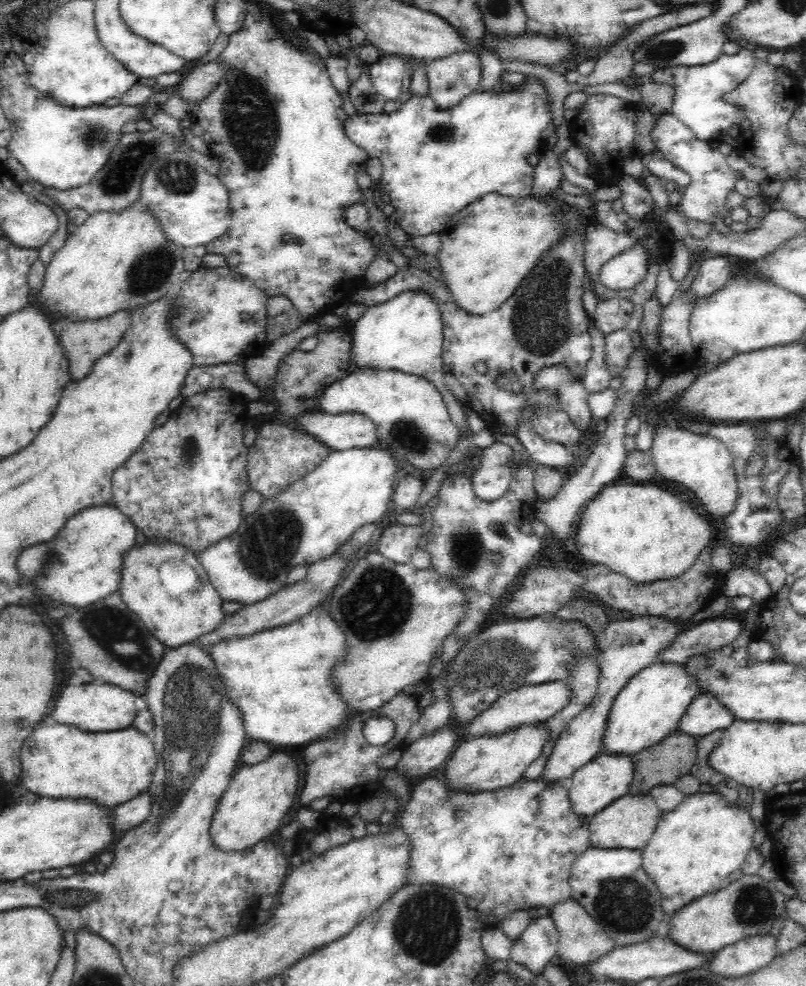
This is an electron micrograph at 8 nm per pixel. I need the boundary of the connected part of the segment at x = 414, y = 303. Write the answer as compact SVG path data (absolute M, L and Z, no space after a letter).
M406 291L397 294L385 303L368 307L368 310L358 320L354 321L352 328L352 365L354 368L368 367L370 369L398 369L408 374L418 375L429 380L442 395L448 408L452 423L458 427L460 436L455 448L442 466L436 468L432 477L427 481L425 489L420 494L418 502L422 509L437 495L437 491L446 476L448 467L460 460L466 453L473 440L468 440L469 425L461 408L461 402L456 400L448 385L444 383L442 370L442 313L438 311L438 303L426 291Z

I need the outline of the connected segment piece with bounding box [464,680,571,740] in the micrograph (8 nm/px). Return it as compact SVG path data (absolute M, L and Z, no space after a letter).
M554 680L542 684L527 684L516 687L512 692L500 696L485 711L482 711L474 720L467 723L466 739L478 735L499 735L527 724L544 723L544 720L560 712L568 704L571 688L564 680Z

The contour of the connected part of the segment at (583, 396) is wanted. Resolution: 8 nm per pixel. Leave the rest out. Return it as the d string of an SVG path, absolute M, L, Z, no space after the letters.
M566 365L545 366L536 373L533 386L554 391L562 410L568 414L574 427L578 427L582 434L591 432L594 419L587 403L589 393L581 379L572 378Z

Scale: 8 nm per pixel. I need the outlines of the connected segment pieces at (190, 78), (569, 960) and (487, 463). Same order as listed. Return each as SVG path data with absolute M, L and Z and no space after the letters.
M215 59L200 64L178 84L180 88L174 94L180 95L191 105L196 104L210 95L210 92L218 87L219 81L222 81L226 74L226 65L222 61Z
M570 898L555 904L550 917L554 919L559 930L557 954L563 964L584 967L596 962L615 947L614 940L604 932L602 925L598 924L598 921L594 920L577 900Z
M495 441L484 448L480 468L472 476L473 491L478 498L493 501L508 490L517 469L512 460L514 450L509 444Z

